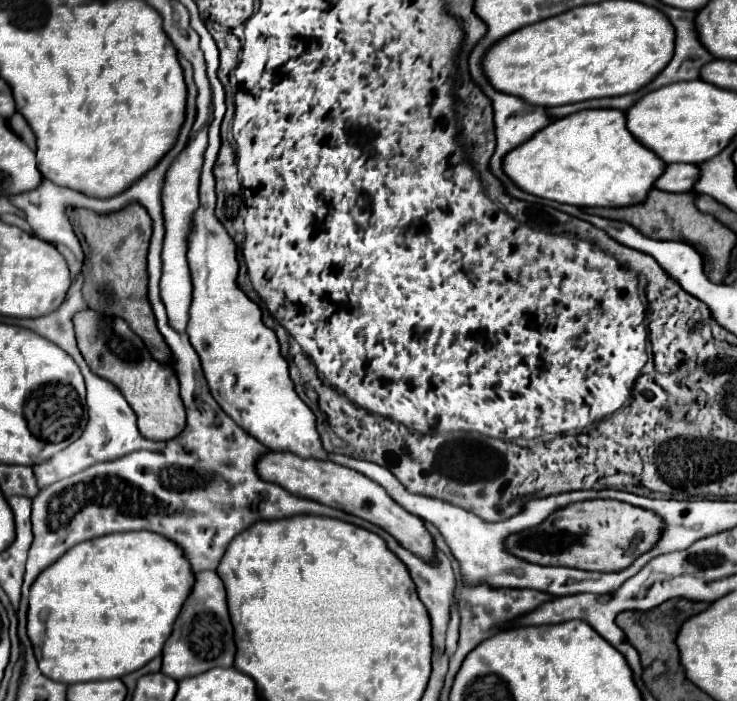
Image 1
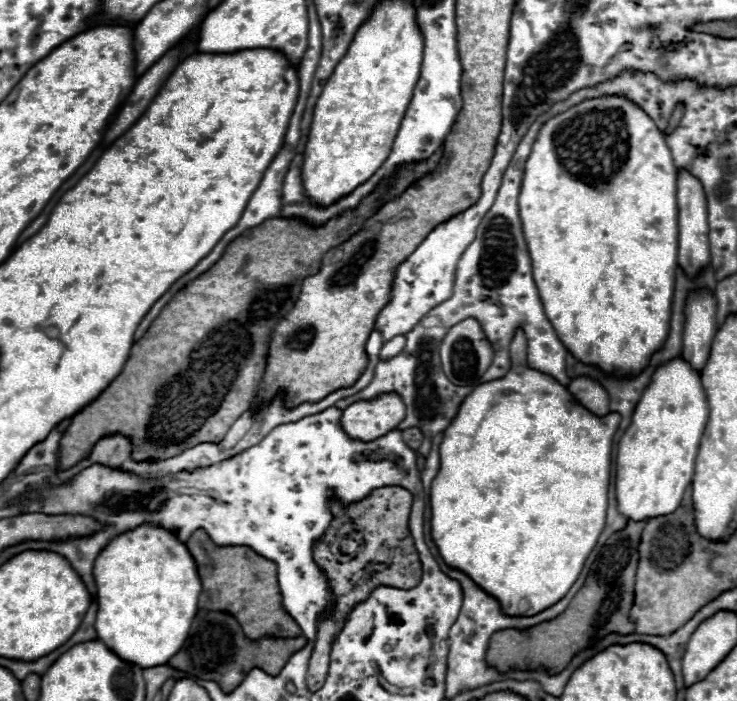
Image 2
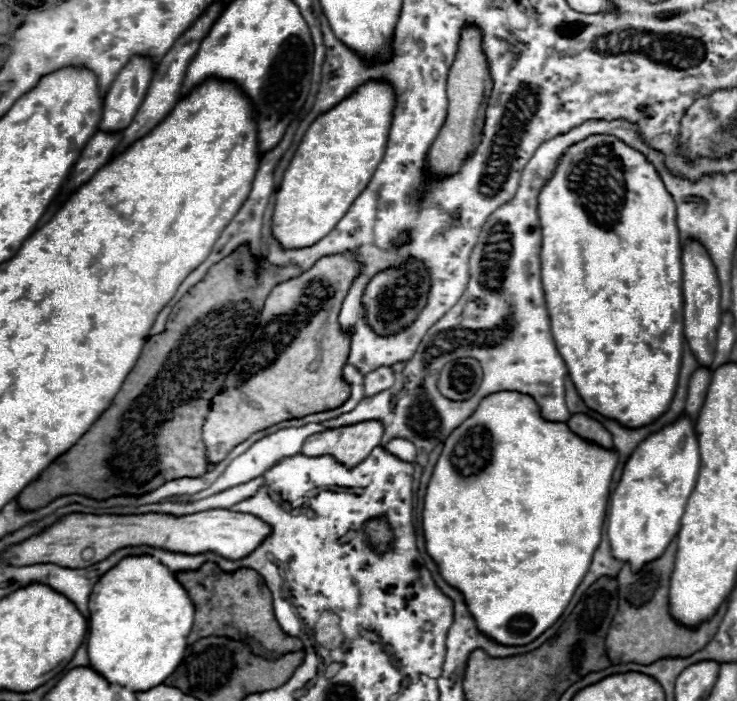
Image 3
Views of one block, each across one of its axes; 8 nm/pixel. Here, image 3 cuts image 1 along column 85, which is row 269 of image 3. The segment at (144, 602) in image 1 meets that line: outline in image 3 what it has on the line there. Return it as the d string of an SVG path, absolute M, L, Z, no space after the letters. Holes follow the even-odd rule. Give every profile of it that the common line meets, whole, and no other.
M590 136L588 140L572 146L566 150L566 154L560 158L558 168L552 176L552 180L540 190L540 206L538 216L542 224L542 286L546 292L546 306L550 314L550 326L552 336L558 346L558 352L562 354L566 368L570 372L570 378L584 400L584 404L598 414L612 418L620 422L626 428L642 428L646 424L652 424L658 420L672 404L678 376L680 376L680 364L682 364L682 352L684 352L684 324L682 324L682 350L680 350L680 304L684 304L682 298L682 248L678 240L678 228L676 228L676 210L674 200L666 192L662 180L658 178L656 170L646 162L642 154L628 148L624 142L620 142L614 136Z

